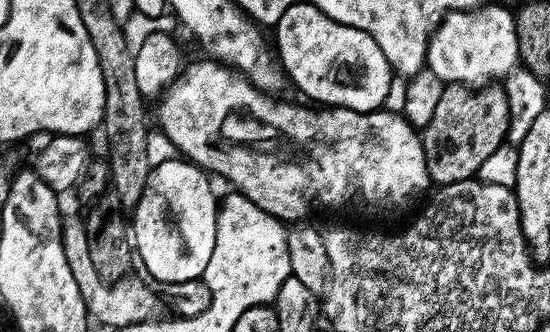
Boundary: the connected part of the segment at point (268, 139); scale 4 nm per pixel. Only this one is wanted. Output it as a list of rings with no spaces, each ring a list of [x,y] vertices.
[[[204,59],[205,61],[197,61],[193,66],[186,68],[182,72],[180,77],[176,77],[169,84],[169,88],[165,90],[164,93],[160,94],[159,100],[156,102],[157,105],[157,121],[161,124],[161,129],[165,132],[165,137],[178,149],[178,154],[184,155],[188,160],[192,161],[195,165],[200,165],[202,169],[208,171],[210,174],[216,175],[218,173],[221,177],[226,177],[230,181],[232,188],[238,193],[242,193],[247,199],[251,199],[251,203],[255,203],[263,211],[267,211],[272,217],[276,217],[278,221],[282,223],[301,223],[306,220],[305,217],[308,215],[312,209],[345,209],[350,205],[353,209],[366,209],[369,213],[393,213],[396,209],[405,209],[425,188],[430,188],[431,182],[429,180],[429,172],[427,171],[427,163],[425,162],[425,147],[423,144],[423,137],[420,132],[414,126],[410,125],[408,121],[405,120],[404,116],[398,115],[396,113],[390,113],[388,111],[374,111],[371,113],[360,113],[359,111],[351,111],[350,109],[339,109],[336,107],[310,107],[308,104],[297,106],[292,105],[289,101],[281,101],[285,99],[278,99],[276,96],[262,93],[260,89],[256,89],[253,84],[249,82],[248,76],[242,75],[237,72],[236,69],[230,69],[229,66],[220,64],[212,59]]]

